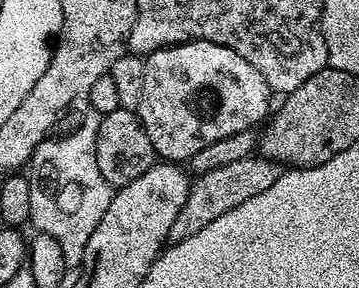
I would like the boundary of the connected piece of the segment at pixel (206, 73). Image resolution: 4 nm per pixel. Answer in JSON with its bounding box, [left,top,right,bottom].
[138,41,274,162]

